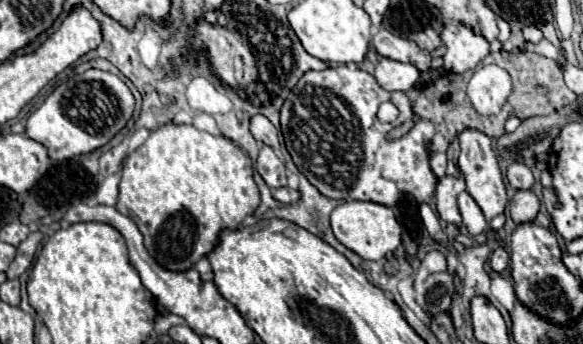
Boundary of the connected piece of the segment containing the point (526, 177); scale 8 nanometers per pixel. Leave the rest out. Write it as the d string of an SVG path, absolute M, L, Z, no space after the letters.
M513 163L507 169L507 179L513 189L531 189L533 187L533 173L523 163Z

